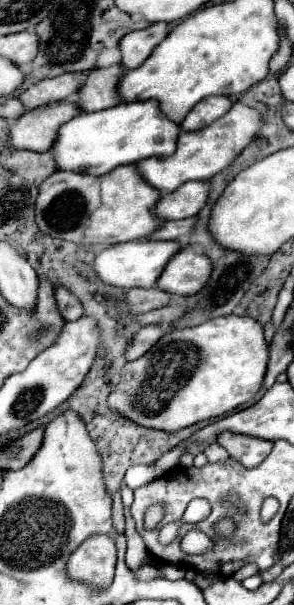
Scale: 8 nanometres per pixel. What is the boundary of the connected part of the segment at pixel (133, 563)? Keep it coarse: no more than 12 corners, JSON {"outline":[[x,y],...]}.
{"outline":[[125,507],[127,565],[139,569],[145,561],[147,547],[135,531],[135,521]]}

